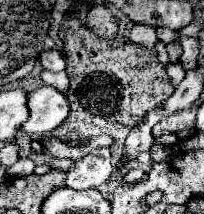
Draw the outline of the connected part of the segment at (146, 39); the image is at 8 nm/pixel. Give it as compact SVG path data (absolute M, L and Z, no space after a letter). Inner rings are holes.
M136 24L130 31L130 40L148 49L154 49L158 38L155 28Z

